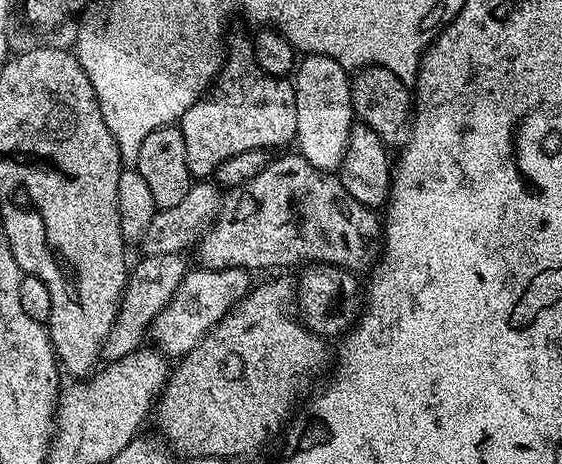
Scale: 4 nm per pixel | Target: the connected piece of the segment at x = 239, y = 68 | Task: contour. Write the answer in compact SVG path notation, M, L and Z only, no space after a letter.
M230 35L228 55L208 93L182 114L179 127L187 146L187 170L190 177L209 178L227 158L247 150L274 150L294 143L295 90L289 78L267 76L253 57L250 37Z

